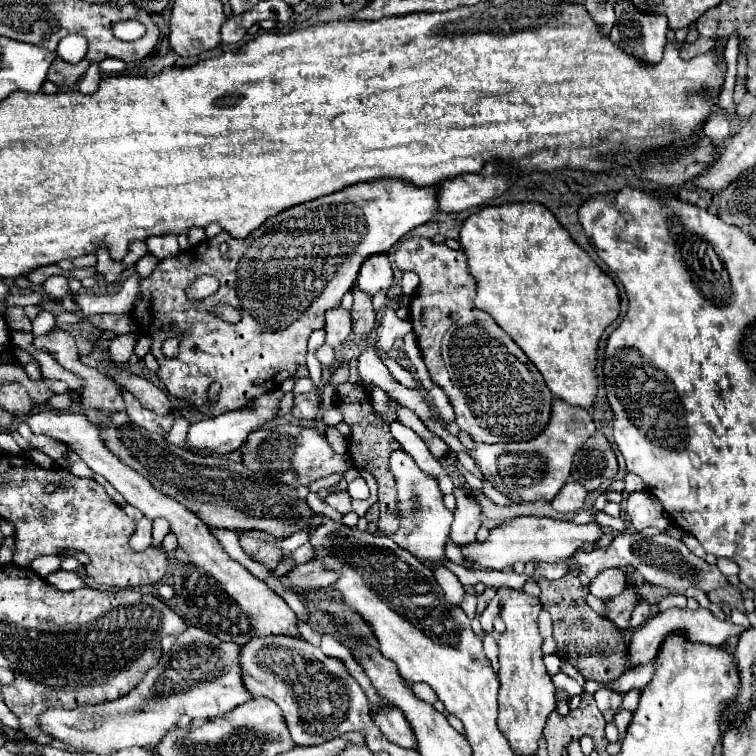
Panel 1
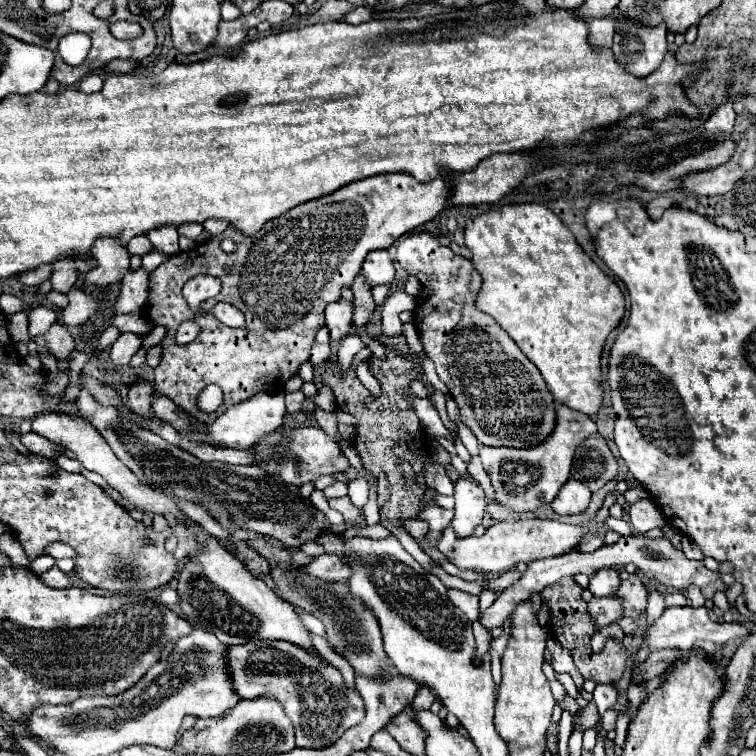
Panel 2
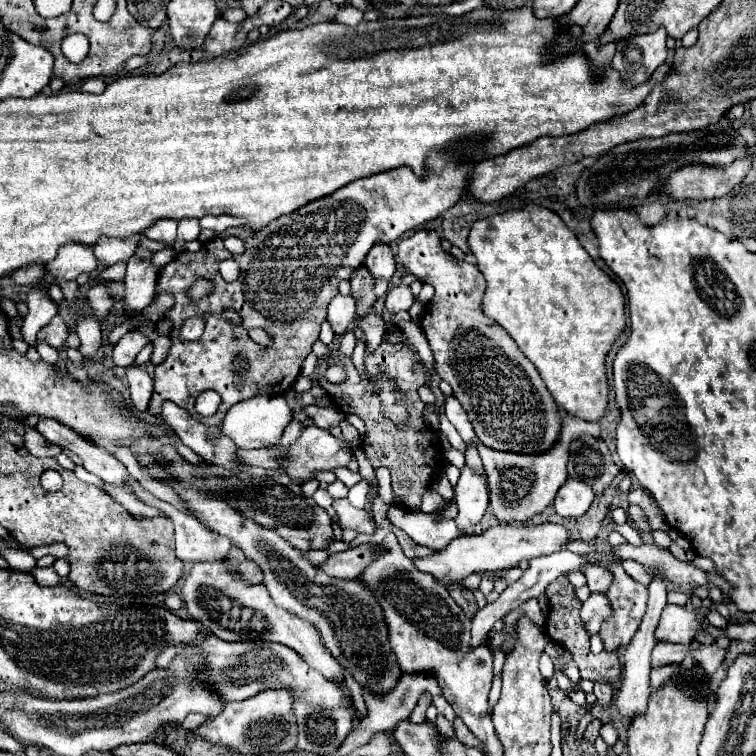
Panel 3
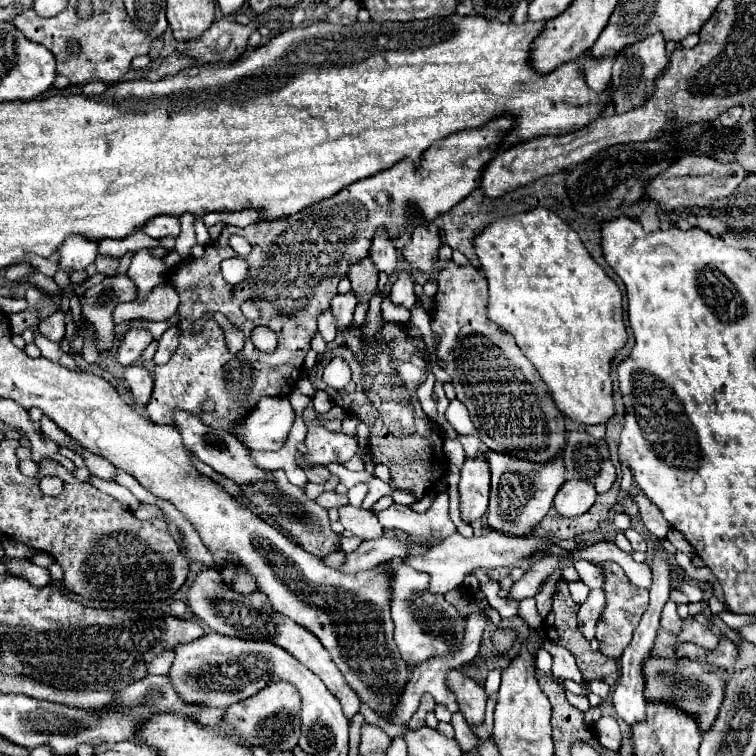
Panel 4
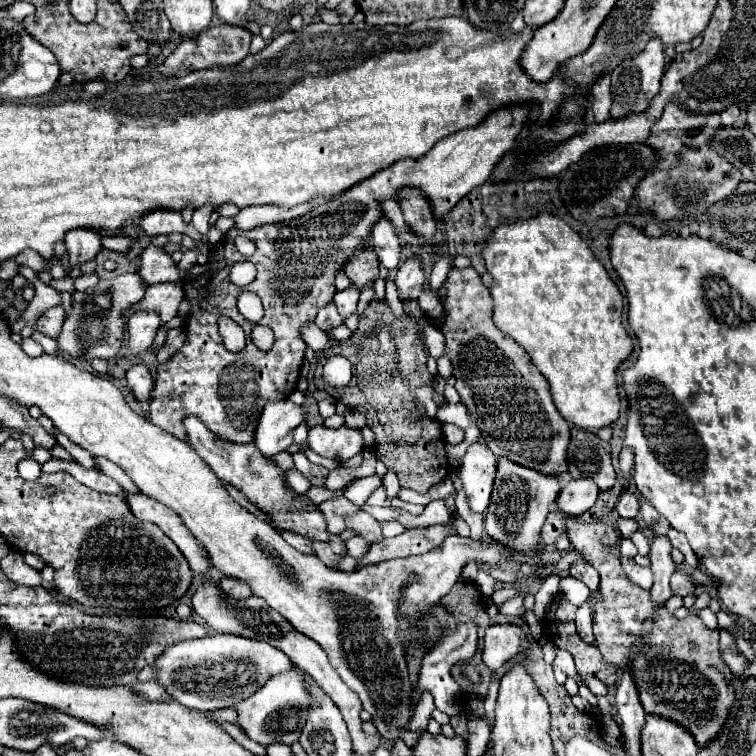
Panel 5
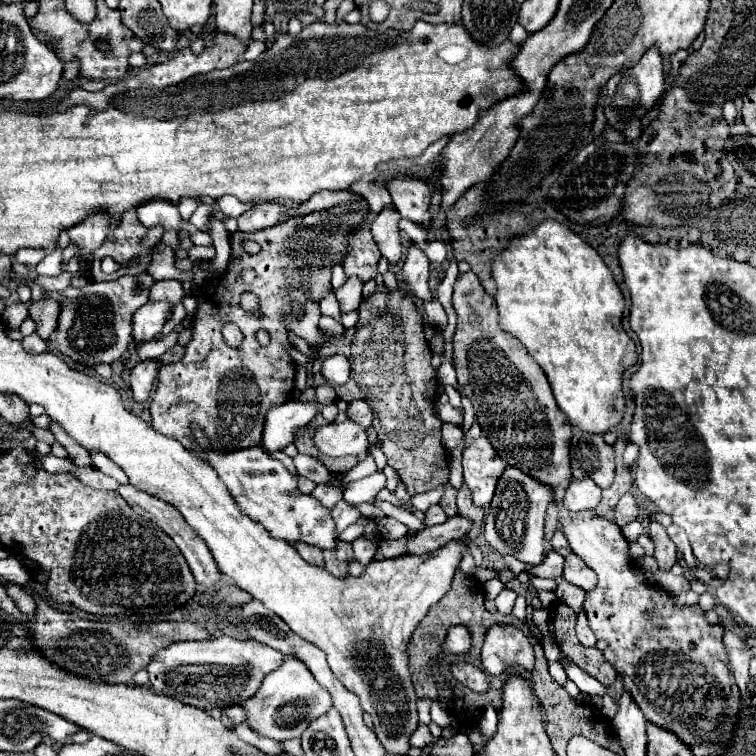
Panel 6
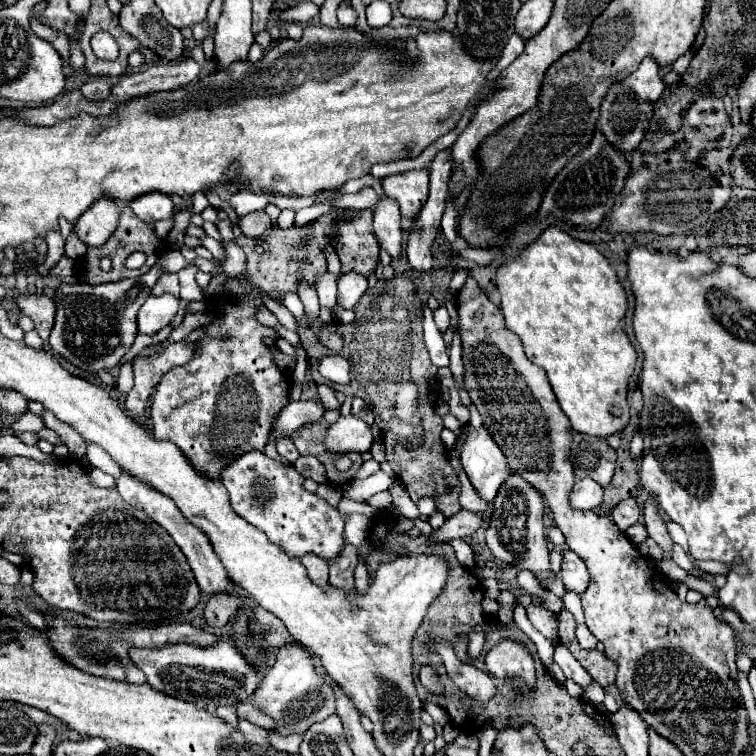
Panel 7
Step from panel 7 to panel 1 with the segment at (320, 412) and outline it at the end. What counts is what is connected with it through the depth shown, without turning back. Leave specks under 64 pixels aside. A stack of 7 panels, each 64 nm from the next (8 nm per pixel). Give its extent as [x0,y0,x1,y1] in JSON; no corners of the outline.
[188,390,284,454]

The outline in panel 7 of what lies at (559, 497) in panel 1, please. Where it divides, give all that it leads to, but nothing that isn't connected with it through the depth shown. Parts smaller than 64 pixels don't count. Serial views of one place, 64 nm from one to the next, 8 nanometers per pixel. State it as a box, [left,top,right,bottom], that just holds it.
[572,478,602,510]

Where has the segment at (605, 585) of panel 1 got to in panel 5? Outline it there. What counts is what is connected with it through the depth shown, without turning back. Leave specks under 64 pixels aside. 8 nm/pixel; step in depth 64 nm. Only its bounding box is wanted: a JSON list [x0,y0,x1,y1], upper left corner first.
[568,558,600,592]

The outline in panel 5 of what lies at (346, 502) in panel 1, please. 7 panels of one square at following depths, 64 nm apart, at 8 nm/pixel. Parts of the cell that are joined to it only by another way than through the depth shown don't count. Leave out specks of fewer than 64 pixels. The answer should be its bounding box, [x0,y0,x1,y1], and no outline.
[346,510,382,544]

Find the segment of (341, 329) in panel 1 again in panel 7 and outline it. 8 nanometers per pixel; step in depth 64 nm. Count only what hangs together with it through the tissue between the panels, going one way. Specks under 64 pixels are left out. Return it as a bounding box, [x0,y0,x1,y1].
[338,272,368,310]

